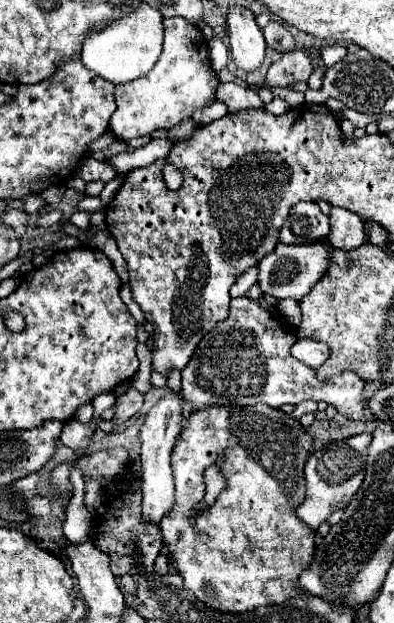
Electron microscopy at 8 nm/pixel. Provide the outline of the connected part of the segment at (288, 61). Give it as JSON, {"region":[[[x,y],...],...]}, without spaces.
{"region":[[[304,50],[286,52],[278,62],[274,62],[268,70],[266,82],[274,88],[288,88],[294,82],[308,82],[312,74],[312,62]]]}

